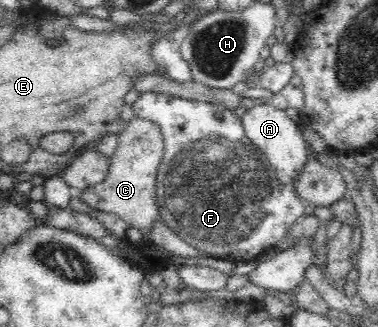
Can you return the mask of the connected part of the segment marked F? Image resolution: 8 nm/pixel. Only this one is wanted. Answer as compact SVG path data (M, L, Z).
M148 91L140 93L131 105L134 116L158 125L164 140L164 153L157 169L157 204L161 220L186 243L212 257L240 259L258 258L276 249L290 233L290 227L306 212L305 203L291 185L284 185L268 166L266 156L250 143L242 120L222 104Z

